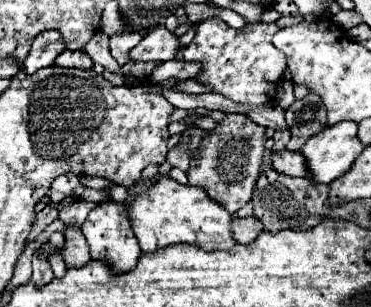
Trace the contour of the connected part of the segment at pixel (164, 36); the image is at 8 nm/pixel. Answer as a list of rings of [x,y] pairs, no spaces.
[[[165,27],[153,29],[153,33],[147,33],[137,47],[129,51],[131,61],[169,61],[175,57],[179,47],[179,41],[175,33],[169,33]]]

